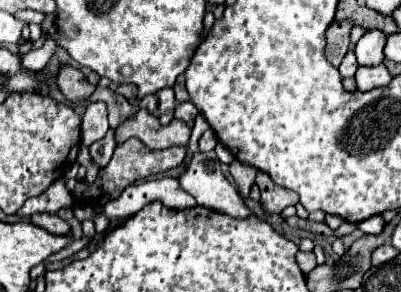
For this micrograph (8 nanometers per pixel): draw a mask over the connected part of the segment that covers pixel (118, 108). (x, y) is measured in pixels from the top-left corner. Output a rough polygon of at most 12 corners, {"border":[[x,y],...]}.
{"border":[[96,87],[86,103],[104,101],[110,127],[116,129],[136,109],[112,89]]}

